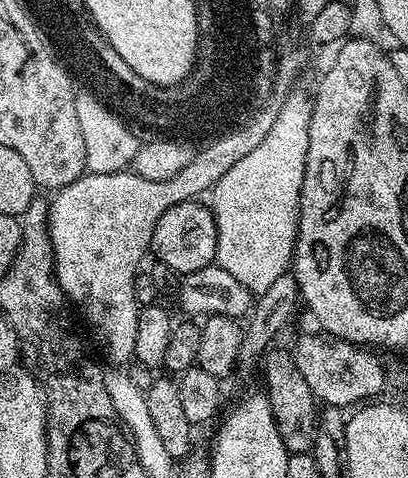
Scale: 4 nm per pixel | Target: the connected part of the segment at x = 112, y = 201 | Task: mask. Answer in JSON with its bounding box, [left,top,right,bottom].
[47,49,307,364]

